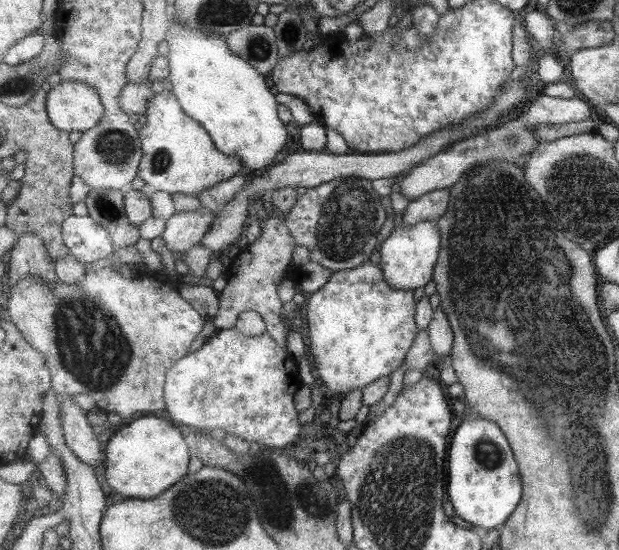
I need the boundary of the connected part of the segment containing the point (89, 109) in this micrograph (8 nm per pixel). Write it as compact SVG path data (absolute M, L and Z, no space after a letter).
M61 81L57 86L48 88L48 115L59 130L84 133L100 124L105 116L105 107L100 94L87 82Z

